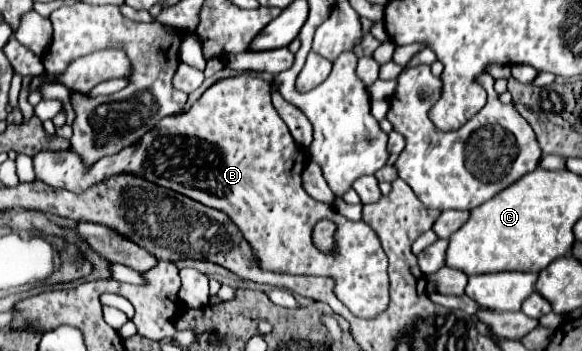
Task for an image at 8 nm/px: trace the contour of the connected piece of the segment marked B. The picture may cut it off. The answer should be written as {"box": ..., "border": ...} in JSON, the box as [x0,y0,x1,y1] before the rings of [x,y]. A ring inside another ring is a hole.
{"box":[33,74,389,318],"border":[[[241,74],[235,78],[219,80],[213,84],[187,112],[167,116],[159,120],[137,144],[123,148],[113,156],[97,160],[93,166],[87,166],[77,152],[67,150],[39,150],[33,156],[35,174],[39,180],[47,182],[53,188],[65,188],[71,192],[87,190],[91,184],[101,182],[103,178],[131,172],[167,186],[179,194],[185,194],[205,206],[225,212],[241,230],[243,238],[249,242],[259,268],[279,274],[311,274],[325,276],[335,280],[335,296],[359,318],[375,318],[389,306],[389,278],[387,278],[387,256],[383,254],[381,240],[365,222],[351,222],[331,206],[315,202],[301,186],[301,172],[307,166],[305,152],[295,144],[289,134],[287,124],[281,120],[277,110],[271,104],[269,84],[257,76]],[[319,220],[335,222],[335,254],[325,254],[313,244],[313,228]]]}

